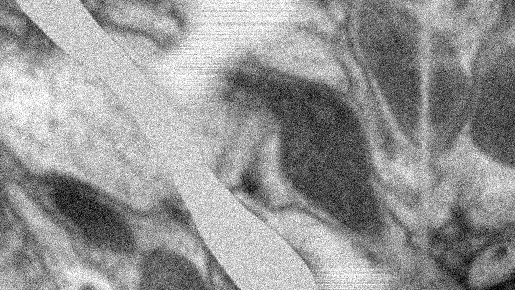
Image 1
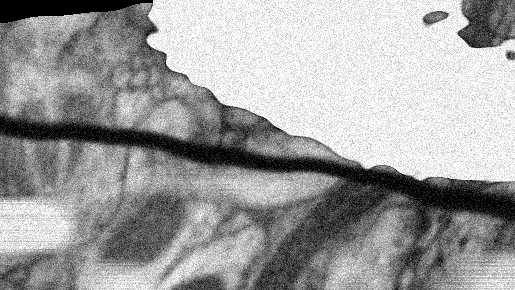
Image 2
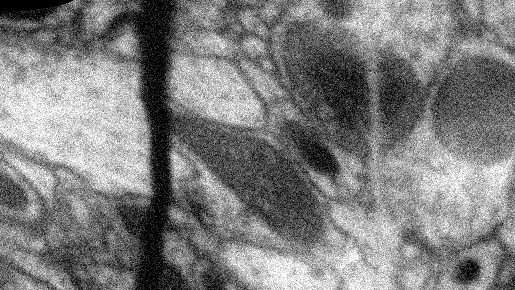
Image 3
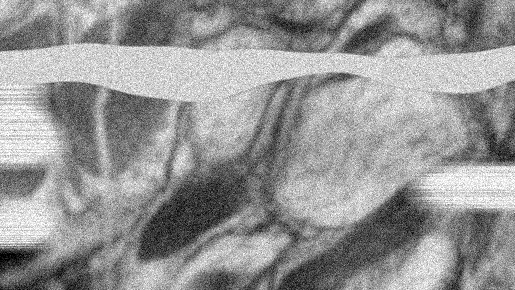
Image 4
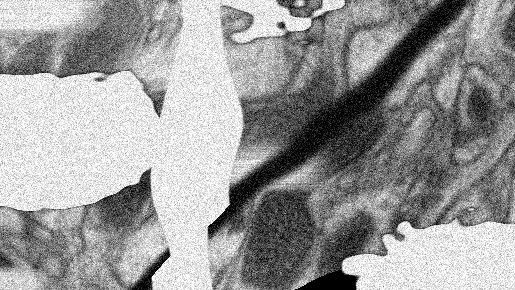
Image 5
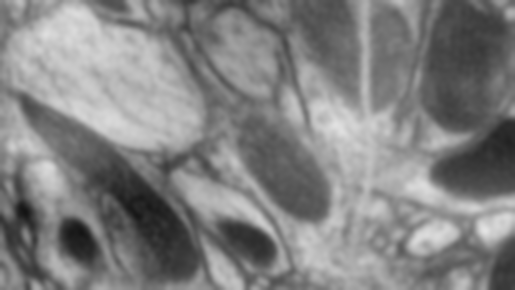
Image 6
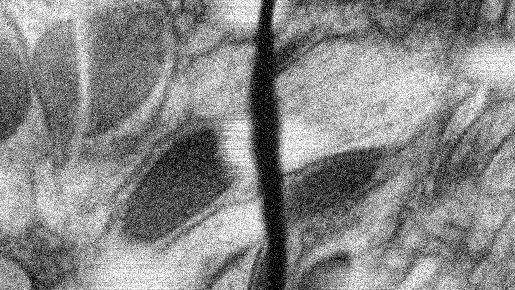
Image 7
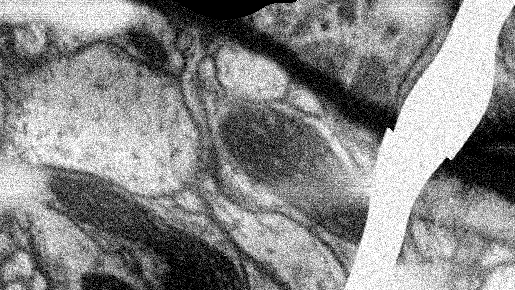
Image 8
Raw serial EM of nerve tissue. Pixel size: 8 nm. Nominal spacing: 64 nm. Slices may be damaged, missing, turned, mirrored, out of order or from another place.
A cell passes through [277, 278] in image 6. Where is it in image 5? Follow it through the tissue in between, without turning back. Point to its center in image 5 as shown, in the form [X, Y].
[157, 244]

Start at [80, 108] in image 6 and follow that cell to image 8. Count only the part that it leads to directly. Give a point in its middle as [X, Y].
[92, 115]

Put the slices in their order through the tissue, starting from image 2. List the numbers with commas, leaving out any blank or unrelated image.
2, 6, 4, 8, 7, 1, 5, 3

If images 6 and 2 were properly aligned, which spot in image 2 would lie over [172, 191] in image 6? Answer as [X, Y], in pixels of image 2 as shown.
[258, 251]

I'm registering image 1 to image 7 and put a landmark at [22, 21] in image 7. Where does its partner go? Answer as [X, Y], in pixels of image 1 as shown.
[476, 37]

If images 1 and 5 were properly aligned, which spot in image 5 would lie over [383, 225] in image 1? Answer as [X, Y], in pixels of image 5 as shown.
[98, 226]

